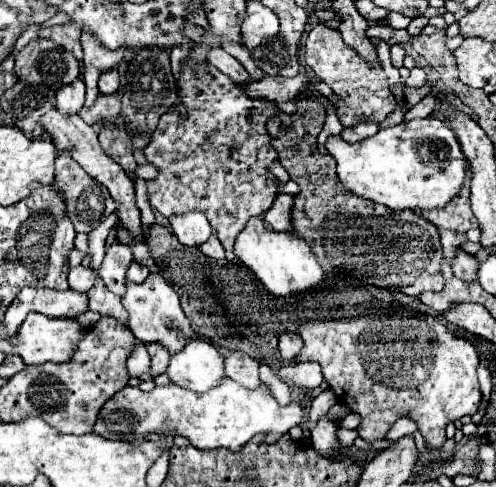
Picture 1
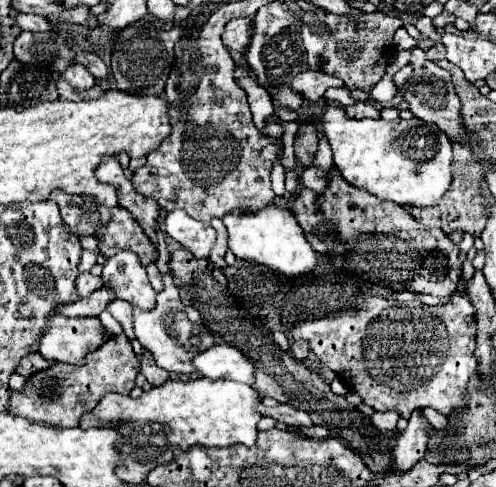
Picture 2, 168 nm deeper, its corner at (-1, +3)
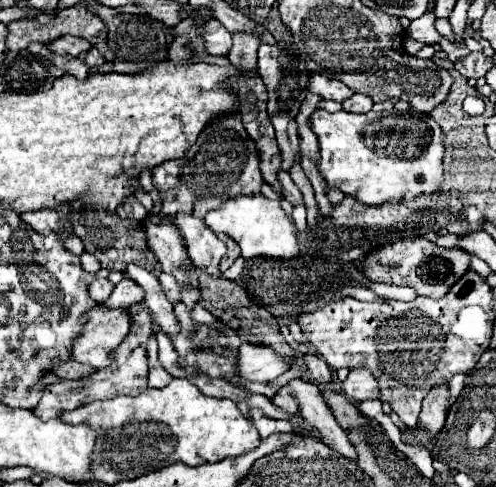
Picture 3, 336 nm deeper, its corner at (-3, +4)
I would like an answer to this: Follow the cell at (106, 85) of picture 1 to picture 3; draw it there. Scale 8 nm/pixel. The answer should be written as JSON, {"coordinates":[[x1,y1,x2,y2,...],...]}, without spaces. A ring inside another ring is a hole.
{"coordinates":[[62,35,60,39,54,39,54,43,48,43,48,47,52,51,58,51,62,55,70,53,74,57,90,51,90,43,86,39,80,39,80,37,74,37,74,35]]}

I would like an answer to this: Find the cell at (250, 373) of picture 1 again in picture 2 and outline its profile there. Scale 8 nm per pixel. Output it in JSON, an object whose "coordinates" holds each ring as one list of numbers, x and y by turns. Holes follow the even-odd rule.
{"coordinates":[[256,370,256,374,254,374,254,390,258,390,258,392,262,392,264,396,268,396,268,398,276,398,278,402,288,402,288,398,286,398,286,394,284,394,284,390,282,390,282,386,272,378,272,376,268,376,266,372,260,372,260,370]]}

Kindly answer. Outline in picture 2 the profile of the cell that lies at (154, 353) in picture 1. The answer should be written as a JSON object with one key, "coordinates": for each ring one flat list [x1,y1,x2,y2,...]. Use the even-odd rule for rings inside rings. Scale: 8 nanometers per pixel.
{"coordinates":[[144,350,144,356,142,356,142,372,146,376,146,380,152,384,152,386,160,386,168,380,168,372,158,368,158,364,154,364,154,358,150,356,148,350]]}

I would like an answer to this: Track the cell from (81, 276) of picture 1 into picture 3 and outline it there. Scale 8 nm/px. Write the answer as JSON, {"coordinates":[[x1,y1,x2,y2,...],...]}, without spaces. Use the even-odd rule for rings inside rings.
{"coordinates":[[96,279,88,291,90,291,90,297,96,301,96,303,104,303,104,299,108,299,108,295,112,293,112,283,108,279]]}

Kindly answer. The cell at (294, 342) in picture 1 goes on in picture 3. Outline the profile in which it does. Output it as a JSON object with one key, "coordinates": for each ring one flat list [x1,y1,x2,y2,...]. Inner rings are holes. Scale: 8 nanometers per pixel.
{"coordinates":[[306,355,308,361,308,379,312,383,332,383,332,373,326,361,318,355]]}

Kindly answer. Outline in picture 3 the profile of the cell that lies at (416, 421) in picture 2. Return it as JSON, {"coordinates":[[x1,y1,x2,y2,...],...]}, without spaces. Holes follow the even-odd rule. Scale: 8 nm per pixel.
{"coordinates":[[436,383,436,387,426,395,422,403,420,423,422,429,430,435,436,435,446,421,448,415,448,383]]}

